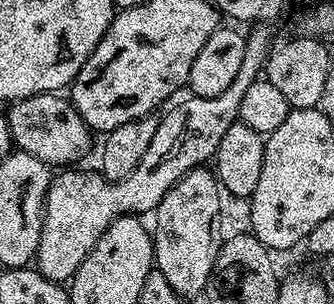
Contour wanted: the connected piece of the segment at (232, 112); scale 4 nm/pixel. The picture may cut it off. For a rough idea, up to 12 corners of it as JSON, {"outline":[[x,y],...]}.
{"outline":[[248,33],[235,82],[161,116],[122,180],[49,181],[35,267],[68,281],[120,216],[152,213],[216,157],[269,59]]}

